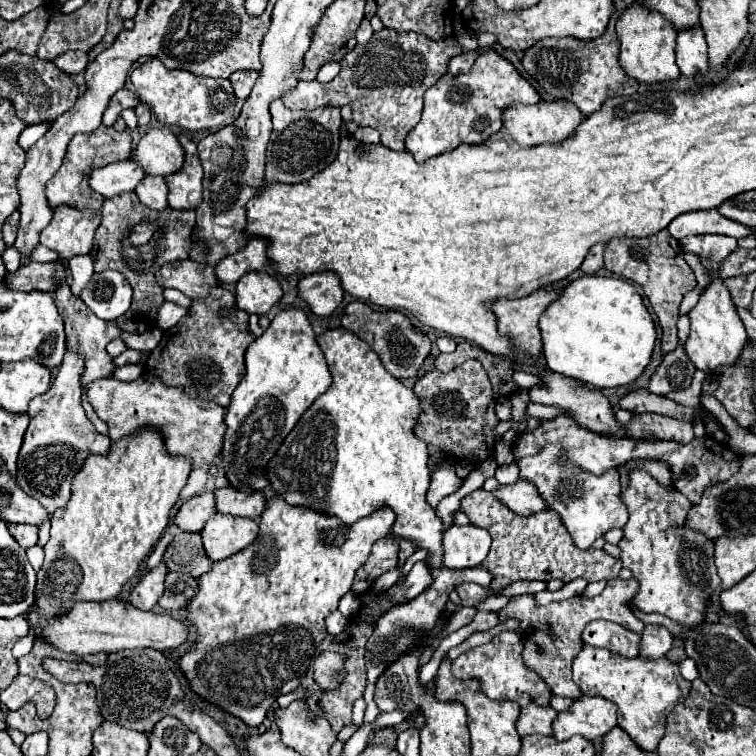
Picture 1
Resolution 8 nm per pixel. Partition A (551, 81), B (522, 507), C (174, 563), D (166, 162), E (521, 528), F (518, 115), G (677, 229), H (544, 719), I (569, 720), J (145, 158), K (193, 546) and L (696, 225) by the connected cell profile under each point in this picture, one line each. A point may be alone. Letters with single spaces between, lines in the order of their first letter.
A
B
C K
D J
E
F
G L
H
I

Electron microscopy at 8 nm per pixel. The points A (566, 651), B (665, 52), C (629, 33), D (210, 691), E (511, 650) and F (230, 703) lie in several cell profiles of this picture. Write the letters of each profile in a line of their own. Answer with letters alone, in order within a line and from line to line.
A
B C
D F
E

